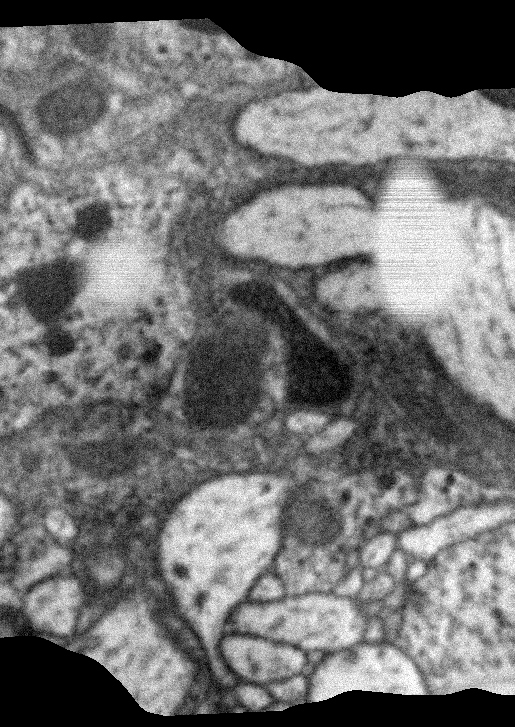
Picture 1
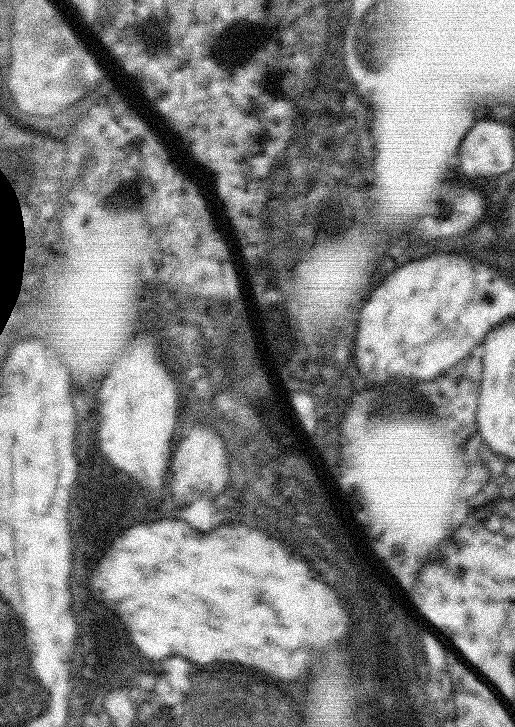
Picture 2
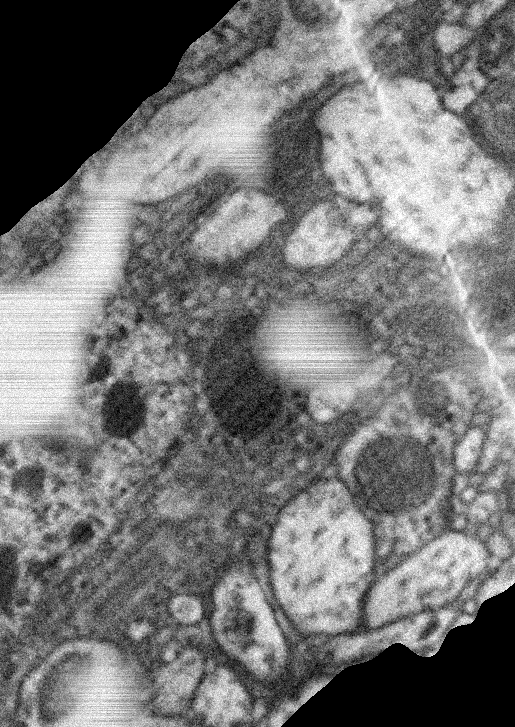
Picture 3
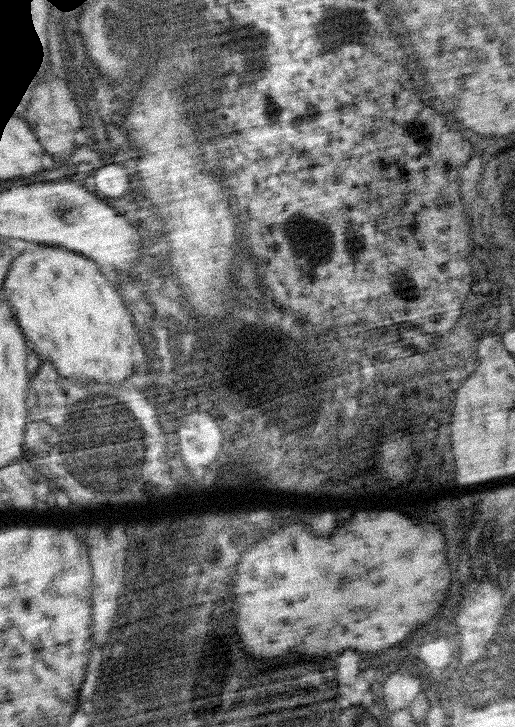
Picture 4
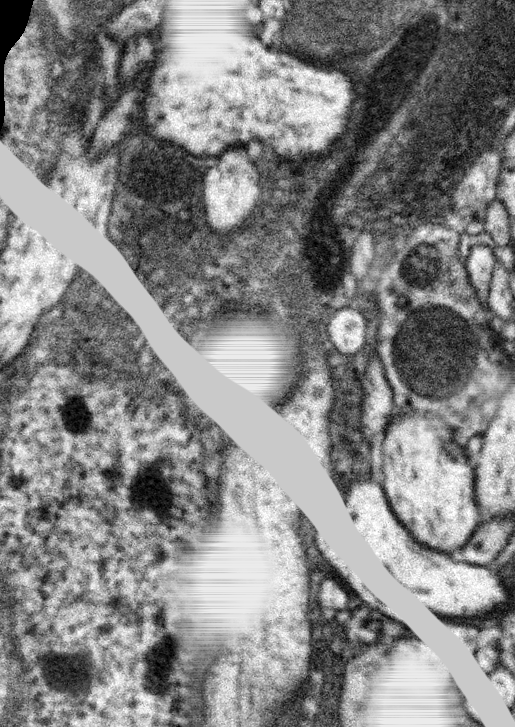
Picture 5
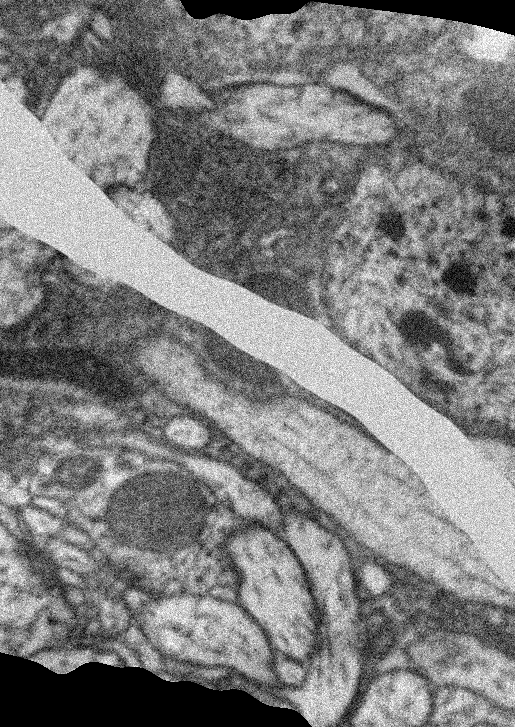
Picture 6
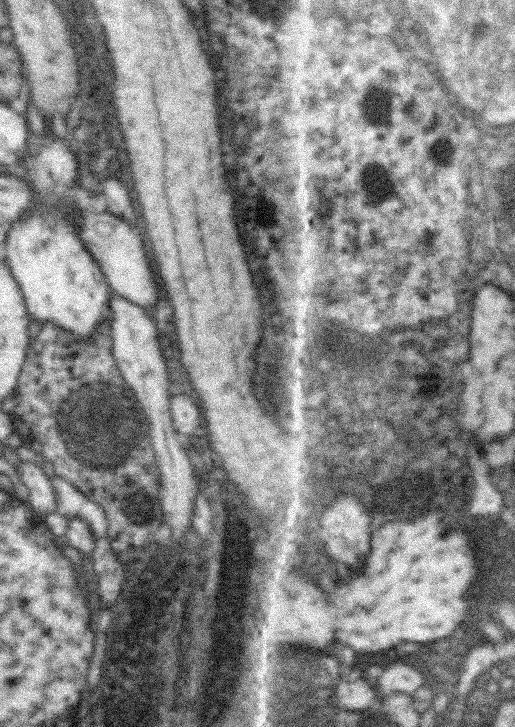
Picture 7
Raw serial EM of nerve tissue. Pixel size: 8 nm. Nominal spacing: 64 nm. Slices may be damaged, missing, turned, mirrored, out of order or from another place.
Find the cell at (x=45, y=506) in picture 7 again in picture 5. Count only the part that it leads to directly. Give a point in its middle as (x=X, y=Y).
(x=500, y=301)

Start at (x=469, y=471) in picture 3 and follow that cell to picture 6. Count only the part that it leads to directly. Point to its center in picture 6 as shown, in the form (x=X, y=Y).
(x=42, y=523)

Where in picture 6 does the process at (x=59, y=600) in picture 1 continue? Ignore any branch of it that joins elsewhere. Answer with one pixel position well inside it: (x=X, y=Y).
(x=394, y=704)

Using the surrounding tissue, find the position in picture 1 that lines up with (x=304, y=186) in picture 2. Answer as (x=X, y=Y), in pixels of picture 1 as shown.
(x=72, y=437)

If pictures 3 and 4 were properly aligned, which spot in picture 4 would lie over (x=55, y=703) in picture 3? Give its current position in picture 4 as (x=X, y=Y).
(x=108, y=14)

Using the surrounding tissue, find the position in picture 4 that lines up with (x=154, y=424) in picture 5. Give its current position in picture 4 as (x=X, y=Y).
(x=327, y=305)

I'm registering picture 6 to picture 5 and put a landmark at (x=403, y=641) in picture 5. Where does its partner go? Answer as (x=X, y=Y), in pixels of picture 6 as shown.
(x=377, y=670)

